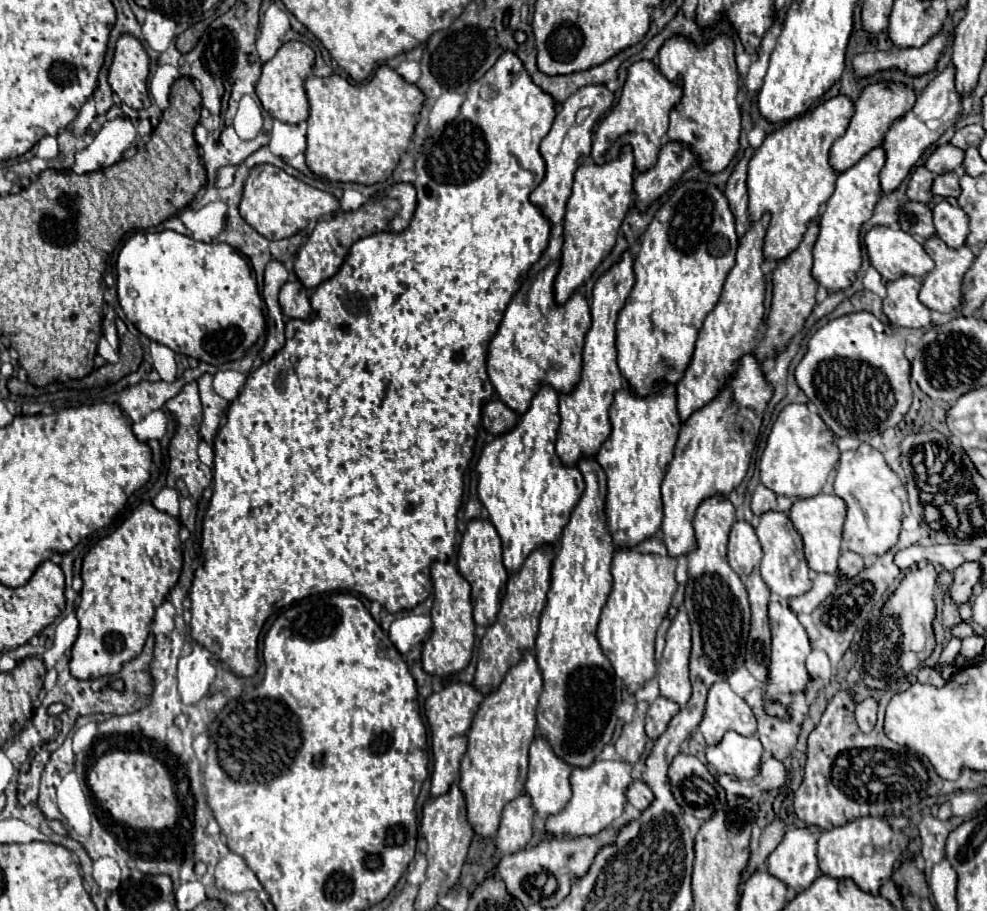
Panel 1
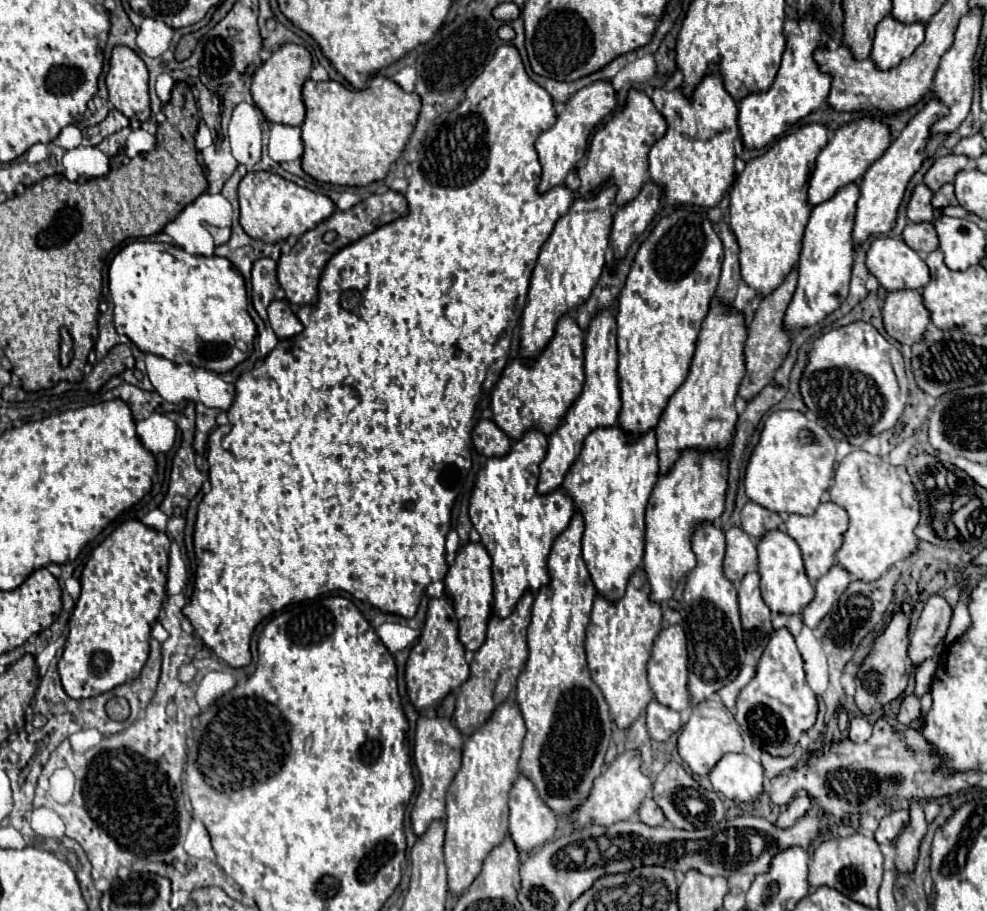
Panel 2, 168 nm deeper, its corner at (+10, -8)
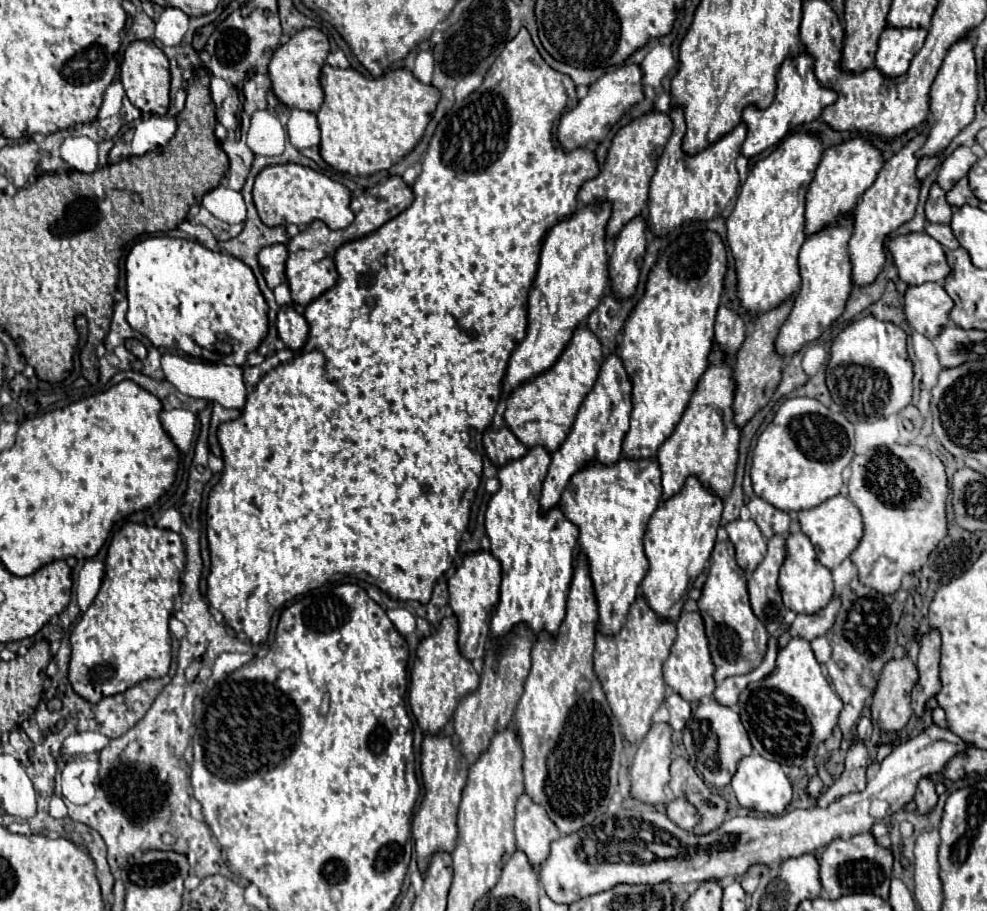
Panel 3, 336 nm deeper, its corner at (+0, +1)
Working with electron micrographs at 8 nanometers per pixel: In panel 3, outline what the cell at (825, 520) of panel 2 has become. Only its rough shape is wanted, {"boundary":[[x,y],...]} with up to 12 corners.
{"boundary":[[845,495],[799,511],[801,531],[827,569],[863,535]]}

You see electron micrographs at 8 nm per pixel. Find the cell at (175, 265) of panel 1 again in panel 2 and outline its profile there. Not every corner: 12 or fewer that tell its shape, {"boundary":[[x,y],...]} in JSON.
{"boundary":[[131,242],[113,322],[141,352],[229,372],[255,342],[221,256]]}

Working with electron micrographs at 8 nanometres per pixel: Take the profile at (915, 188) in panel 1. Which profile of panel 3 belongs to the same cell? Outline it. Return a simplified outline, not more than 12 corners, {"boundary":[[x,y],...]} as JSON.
{"boundary":[[933,183],[925,205],[931,223],[949,223],[945,191]]}

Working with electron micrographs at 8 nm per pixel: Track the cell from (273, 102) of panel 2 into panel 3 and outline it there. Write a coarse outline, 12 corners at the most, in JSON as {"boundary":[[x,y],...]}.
{"boundary":[[301,29],[269,63],[277,99],[319,111],[329,39]]}

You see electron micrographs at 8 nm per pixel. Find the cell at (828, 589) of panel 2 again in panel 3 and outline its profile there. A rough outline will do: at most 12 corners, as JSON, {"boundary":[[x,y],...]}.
{"boundary":[[839,595],[815,615],[797,615],[779,647],[797,635],[811,641],[825,635],[839,613]]}

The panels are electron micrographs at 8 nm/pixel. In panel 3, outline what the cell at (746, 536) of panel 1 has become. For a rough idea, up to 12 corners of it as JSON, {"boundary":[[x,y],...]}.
{"boundary":[[735,519],[725,529],[737,565],[751,575],[767,553],[759,527]]}

